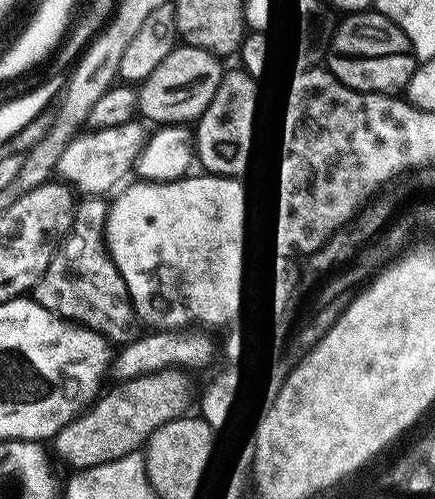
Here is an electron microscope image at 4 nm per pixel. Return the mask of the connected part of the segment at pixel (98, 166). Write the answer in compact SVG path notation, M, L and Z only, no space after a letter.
M134 119L123 126L82 131L63 150L63 156L57 162L56 175L61 175L60 179L66 185L72 186L78 193L85 192L81 194L89 198L104 197L104 192L112 193L122 183L120 180L128 170L130 172L137 153L147 138L144 128L146 125L140 123Z

